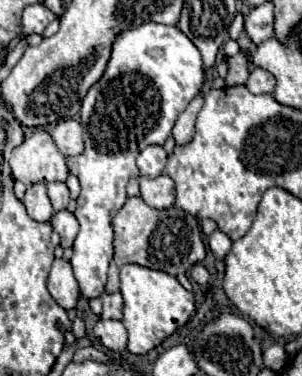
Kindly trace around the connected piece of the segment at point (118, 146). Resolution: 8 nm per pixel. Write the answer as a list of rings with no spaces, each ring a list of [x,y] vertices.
[[[148,22],[116,38],[104,76],[82,100],[80,118],[86,148],[80,156],[66,158],[66,164],[82,186],[74,212],[80,222],[80,232],[74,240],[74,256],[70,262],[84,298],[94,298],[104,292],[108,264],[112,260],[111,220],[127,199],[124,188],[128,180],[138,176],[136,158],[140,148],[150,144],[164,146],[178,114],[200,94],[204,78],[202,54],[190,38],[176,26]]]

